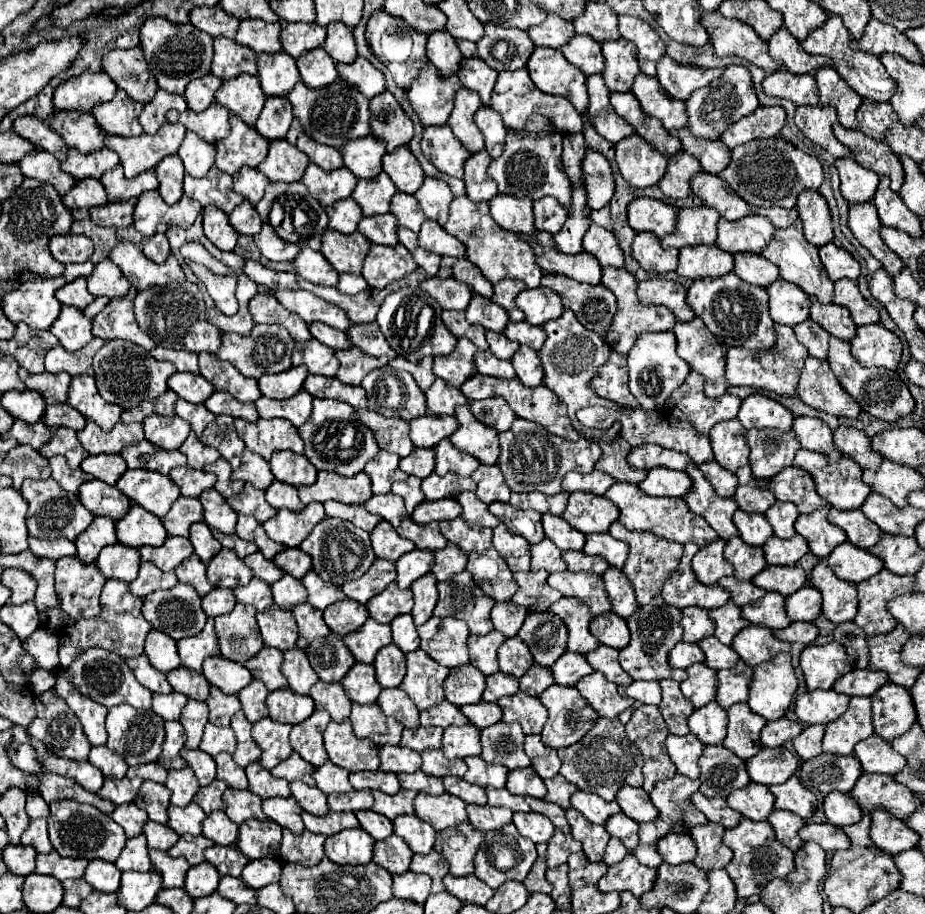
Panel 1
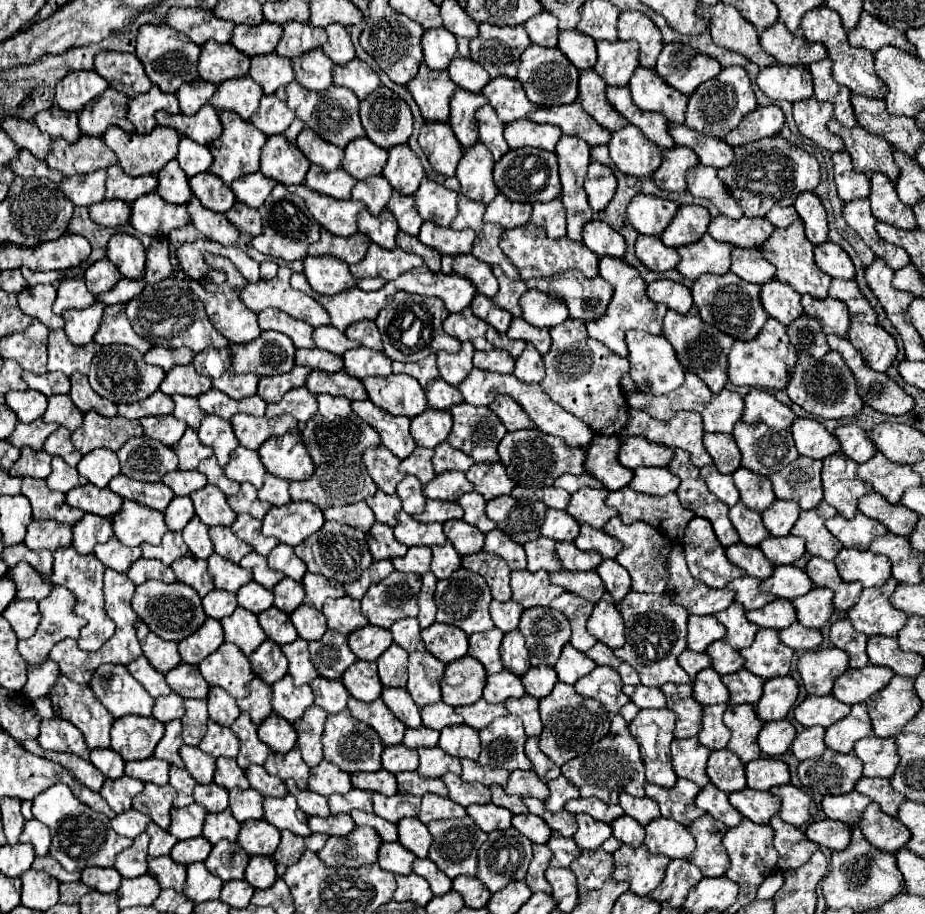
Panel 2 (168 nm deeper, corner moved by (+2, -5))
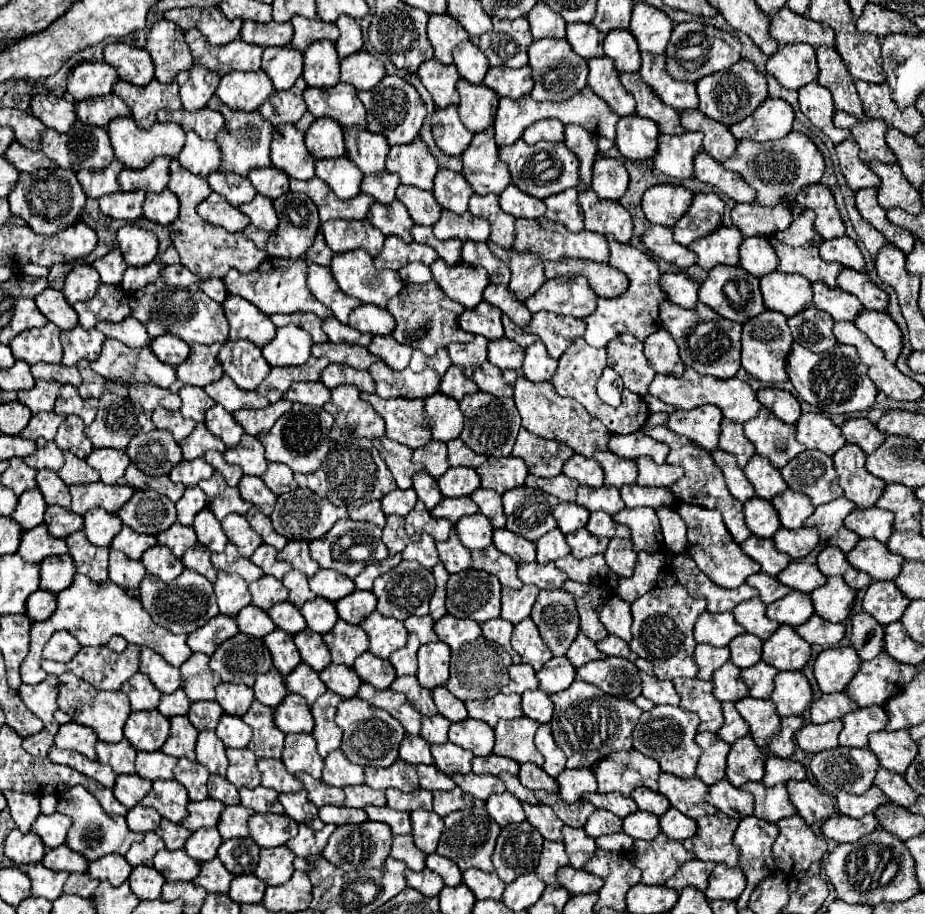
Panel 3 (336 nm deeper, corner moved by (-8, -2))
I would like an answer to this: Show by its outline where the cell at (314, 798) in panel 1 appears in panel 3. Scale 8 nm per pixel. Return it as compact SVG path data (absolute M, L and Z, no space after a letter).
M299 772L295 776L305 784L305 790L309 792L309 800L317 808L321 808L321 806L343 806L345 794L343 794L341 788L333 788L333 786L327 786L325 782L321 782L321 780L313 780L305 772Z

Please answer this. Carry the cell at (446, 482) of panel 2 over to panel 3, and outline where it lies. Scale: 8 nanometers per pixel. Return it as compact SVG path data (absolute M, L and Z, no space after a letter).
M449 468L437 478L437 484L445 498L461 498L471 496L479 488L479 476L473 468Z

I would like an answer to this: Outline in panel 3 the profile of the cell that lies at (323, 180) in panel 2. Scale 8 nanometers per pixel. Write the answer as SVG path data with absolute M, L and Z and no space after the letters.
M347 156L333 158L333 160L317 160L315 174L341 200L355 198L361 192L359 186L363 180L363 172L359 172L359 168L355 168L355 164L351 164L351 160Z

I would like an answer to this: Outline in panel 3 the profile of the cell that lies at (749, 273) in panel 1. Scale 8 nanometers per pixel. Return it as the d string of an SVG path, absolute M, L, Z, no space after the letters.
M763 236L745 238L739 248L739 254L741 254L741 266L757 278L763 278L777 270L777 254L769 244L769 240Z

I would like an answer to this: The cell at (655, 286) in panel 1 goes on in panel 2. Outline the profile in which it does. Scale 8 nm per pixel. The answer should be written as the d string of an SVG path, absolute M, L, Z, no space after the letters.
M659 279L659 281L649 283L647 297L651 301L657 301L657 303L667 305L669 309L673 309L673 311L677 311L681 315L687 315L689 309L693 307L691 291L685 285L675 283L675 281L669 281L669 279Z

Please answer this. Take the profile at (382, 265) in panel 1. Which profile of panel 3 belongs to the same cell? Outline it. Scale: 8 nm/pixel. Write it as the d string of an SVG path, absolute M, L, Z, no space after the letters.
M387 236L385 246L379 256L375 256L373 264L379 270L399 270L405 264L411 262L421 262L421 264L431 264L437 258L437 252L431 246L409 242L405 244L399 240L399 236Z

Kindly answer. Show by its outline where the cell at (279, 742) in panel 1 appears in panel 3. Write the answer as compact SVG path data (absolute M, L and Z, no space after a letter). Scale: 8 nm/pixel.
M287 694L285 700L275 708L275 726L285 734L311 734L313 716L307 702L301 696Z

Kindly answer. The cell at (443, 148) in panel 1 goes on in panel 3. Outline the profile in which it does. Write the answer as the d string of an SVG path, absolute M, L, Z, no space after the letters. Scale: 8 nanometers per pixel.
M457 106L437 110L433 114L431 124L433 124L435 144L447 156L461 156L467 150L467 144L471 144L473 134L461 122Z

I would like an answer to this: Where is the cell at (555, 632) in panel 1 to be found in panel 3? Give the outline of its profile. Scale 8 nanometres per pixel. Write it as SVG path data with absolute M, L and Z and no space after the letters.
M541 590L533 604L531 620L555 656L565 656L579 634L579 614L573 596L563 590Z

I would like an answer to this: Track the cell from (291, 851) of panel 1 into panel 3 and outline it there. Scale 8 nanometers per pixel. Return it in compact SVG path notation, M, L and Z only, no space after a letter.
M299 824L299 834L287 842L287 848L301 858L307 858L309 854L321 854L335 828L335 824L325 824L323 830L311 830L305 824Z

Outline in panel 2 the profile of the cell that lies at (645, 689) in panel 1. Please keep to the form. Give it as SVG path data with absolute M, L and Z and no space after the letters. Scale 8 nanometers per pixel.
M625 685L623 691L631 697L631 701L639 709L663 709L665 707L665 695L657 687L645 687L645 685Z

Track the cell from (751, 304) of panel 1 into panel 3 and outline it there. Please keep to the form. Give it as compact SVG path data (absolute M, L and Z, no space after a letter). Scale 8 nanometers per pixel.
M715 266L709 270L705 282L699 288L699 300L707 306L711 306L719 316L725 316L731 322L745 324L747 320L759 316L765 312L765 304L761 300L761 288L759 288L759 278L751 276L747 270L741 266Z

